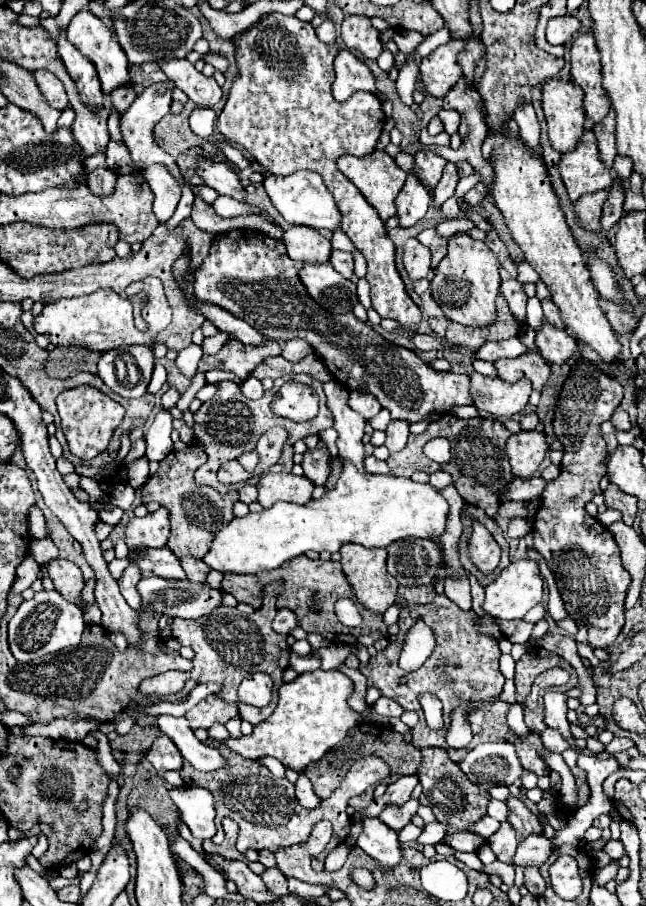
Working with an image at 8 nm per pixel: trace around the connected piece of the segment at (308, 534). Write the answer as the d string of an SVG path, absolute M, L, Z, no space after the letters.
M341 462L343 472L339 482L331 492L323 494L321 500L311 500L303 506L277 502L259 514L249 512L243 518L233 518L217 532L203 560L223 574L257 574L275 570L309 550L337 552L343 542L357 542L365 548L385 548L407 536L435 540L445 532L449 504L435 486L429 482L413 482L411 478L361 474L353 464Z

